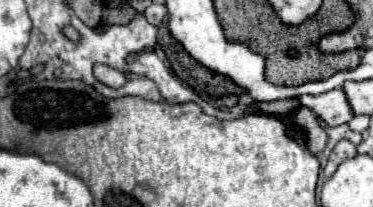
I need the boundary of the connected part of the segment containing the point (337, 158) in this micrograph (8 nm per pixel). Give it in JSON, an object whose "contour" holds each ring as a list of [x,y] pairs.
{"contour":[[[340,140],[340,142],[334,146],[334,150],[332,150],[330,158],[328,158],[328,164],[326,164],[326,168],[324,168],[326,178],[330,178],[330,176],[334,174],[334,170],[336,170],[344,160],[354,158],[354,156],[356,156],[356,146],[354,146],[350,140]]]}

